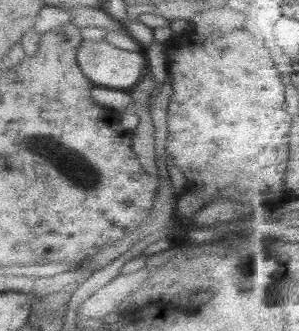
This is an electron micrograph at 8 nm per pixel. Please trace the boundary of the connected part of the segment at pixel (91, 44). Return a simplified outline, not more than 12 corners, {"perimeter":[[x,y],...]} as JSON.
{"perimeter":[[83,39],[75,61],[93,85],[130,91],[144,52]]}

